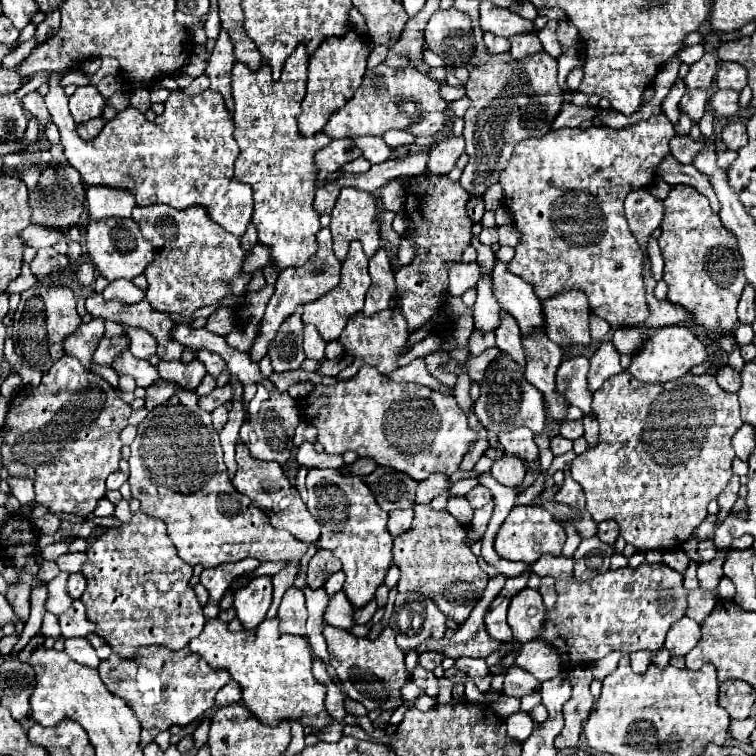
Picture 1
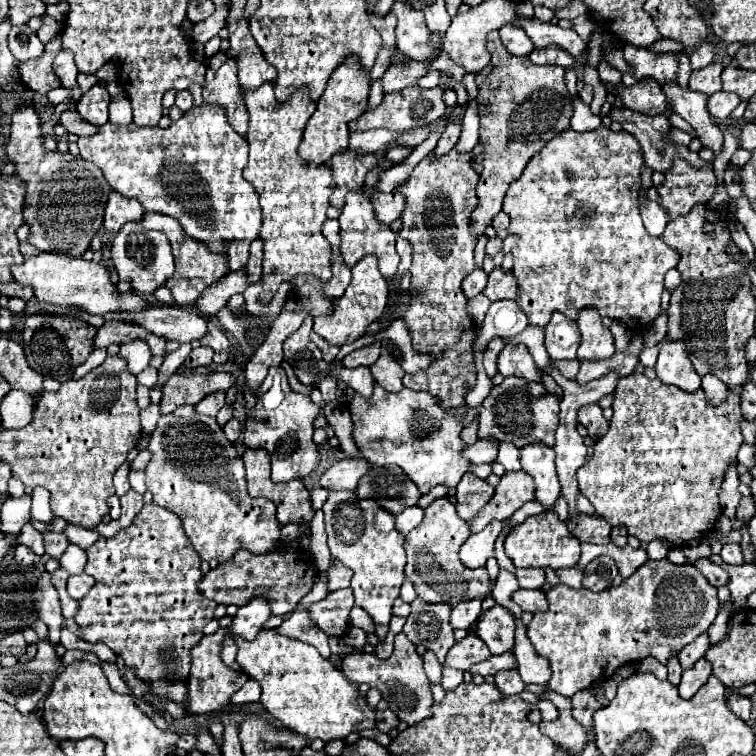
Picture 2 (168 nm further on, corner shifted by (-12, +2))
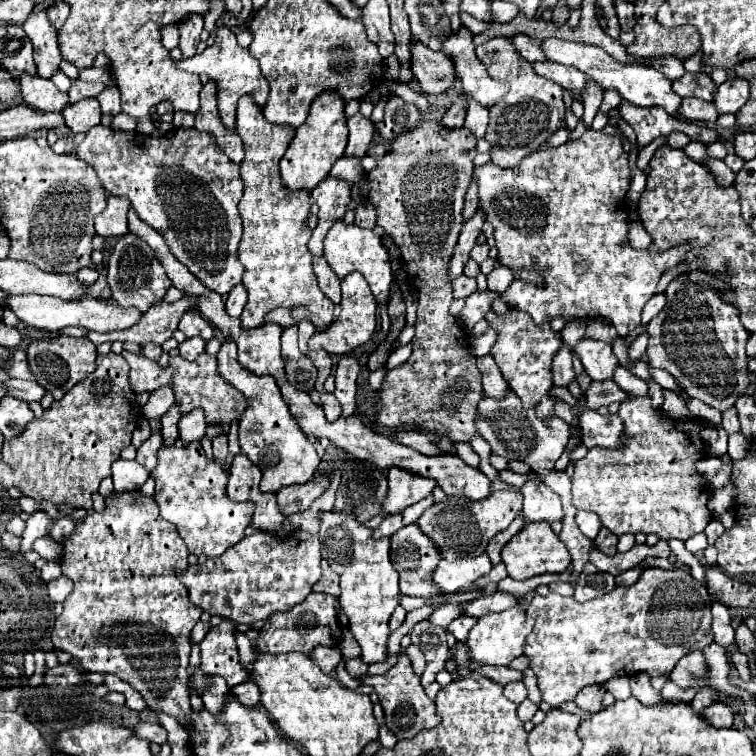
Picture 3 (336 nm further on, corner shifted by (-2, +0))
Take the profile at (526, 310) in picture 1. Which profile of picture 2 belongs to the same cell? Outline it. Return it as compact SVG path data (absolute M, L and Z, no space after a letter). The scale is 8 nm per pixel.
M552 312L552 320L544 326L544 332L544 344L552 360L576 358L580 332L574 320L568 320L568 316L560 316L560 312Z

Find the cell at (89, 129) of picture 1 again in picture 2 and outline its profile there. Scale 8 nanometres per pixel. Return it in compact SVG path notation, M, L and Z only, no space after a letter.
M66 110L66 112L60 116L58 122L64 124L66 130L72 132L72 134L76 134L76 136L94 136L94 134L98 132L98 126L86 122L86 120L80 118L76 112L70 112L70 110Z

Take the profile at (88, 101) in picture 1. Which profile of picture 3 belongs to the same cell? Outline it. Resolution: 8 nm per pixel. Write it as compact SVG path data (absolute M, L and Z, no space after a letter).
M84 98L76 104L70 104L62 110L64 122L66 126L78 134L78 132L88 132L90 128L100 124L102 112L100 112L100 104L96 98Z

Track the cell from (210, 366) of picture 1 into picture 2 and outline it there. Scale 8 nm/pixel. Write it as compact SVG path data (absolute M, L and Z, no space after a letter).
M212 322L208 324L208 330L210 330L210 334L208 334L206 338L202 338L202 340L200 340L200 342L202 342L202 346L212 348L214 352L228 352L228 350L230 350L230 340L226 338L224 330L222 330L222 328L218 328L218 326L214 326Z

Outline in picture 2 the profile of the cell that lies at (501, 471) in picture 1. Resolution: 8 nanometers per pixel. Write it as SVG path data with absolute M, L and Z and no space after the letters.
M524 470L506 472L498 486L494 488L492 498L488 504L480 510L480 514L468 522L472 532L480 532L488 522L492 520L506 520L510 518L522 504L534 500L534 484L532 476L528 476Z

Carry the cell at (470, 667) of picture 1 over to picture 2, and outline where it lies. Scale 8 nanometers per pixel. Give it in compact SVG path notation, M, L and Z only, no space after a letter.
M500 670L494 674L494 682L504 694L518 694L524 690L524 682L520 680L520 674L516 670Z

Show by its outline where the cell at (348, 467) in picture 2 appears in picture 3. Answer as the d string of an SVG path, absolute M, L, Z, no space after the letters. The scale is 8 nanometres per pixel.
M324 474L314 476L308 484L302 484L302 486L286 486L286 488L282 488L276 494L276 498L278 498L278 510L282 510L284 516L294 514L294 512L302 512L326 488L328 488L328 476L324 476Z

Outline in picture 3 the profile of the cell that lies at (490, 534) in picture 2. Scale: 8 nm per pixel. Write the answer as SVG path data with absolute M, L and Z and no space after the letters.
M486 554L478 558L458 558L456 562L440 560L432 574L432 582L440 592L458 592L466 586L470 586L480 576L488 574L492 570L492 564Z

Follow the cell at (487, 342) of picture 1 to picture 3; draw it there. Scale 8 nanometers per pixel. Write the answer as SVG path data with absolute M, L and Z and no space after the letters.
M490 354L478 358L478 368L480 368L480 372L482 372L484 394L490 396L490 398L502 400L502 398L510 392L510 386L508 386L508 382L504 380L502 372L498 370L494 358L490 358Z

